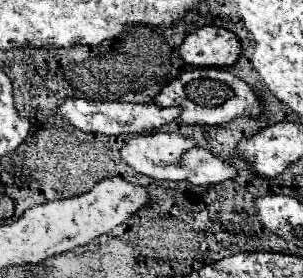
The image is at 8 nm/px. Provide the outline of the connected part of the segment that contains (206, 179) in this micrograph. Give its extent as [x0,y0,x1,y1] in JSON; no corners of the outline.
[179,148,235,186]

